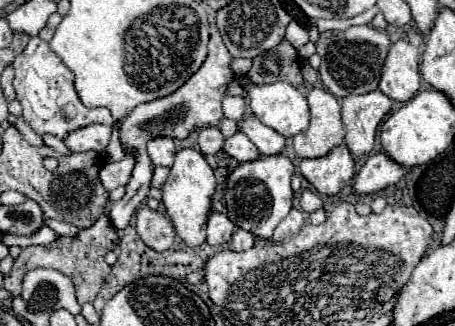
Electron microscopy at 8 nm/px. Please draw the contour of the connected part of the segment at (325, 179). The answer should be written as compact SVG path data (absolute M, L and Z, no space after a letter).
M342 144L322 158L302 160L300 172L318 194L334 196L352 180L354 158L350 156L348 148Z

